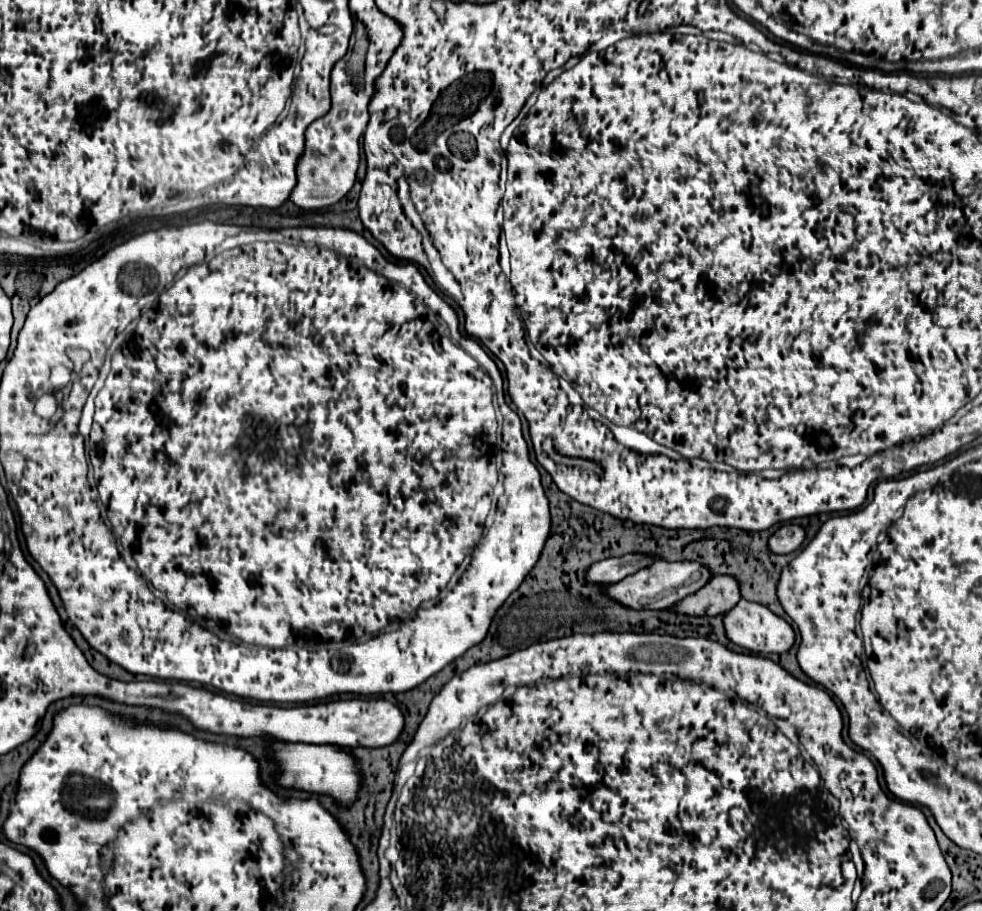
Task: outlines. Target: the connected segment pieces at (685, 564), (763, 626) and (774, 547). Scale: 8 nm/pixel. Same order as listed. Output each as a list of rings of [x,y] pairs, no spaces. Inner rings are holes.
[[[657,560],[653,566],[635,572],[633,576],[627,576],[625,580],[607,586],[607,592],[611,598],[615,598],[617,602],[629,606],[629,608],[671,608],[677,602],[681,602],[683,598],[695,594],[697,590],[701,590],[701,586],[705,586],[709,582],[713,574],[709,574],[709,570],[705,570],[705,564],[701,562],[691,562],[691,560],[683,560],[683,562],[665,562],[665,560]]]
[[[741,600],[731,612],[727,612],[723,622],[725,622],[725,632],[727,632],[729,640],[741,648],[751,650],[751,652],[783,654],[783,652],[789,652],[795,644],[795,630],[791,628],[791,624],[787,624],[783,618],[779,618],[769,608],[765,608],[757,602]]]
[[[783,524],[771,538],[769,548],[775,554],[791,554],[805,542],[805,528],[799,524]]]

